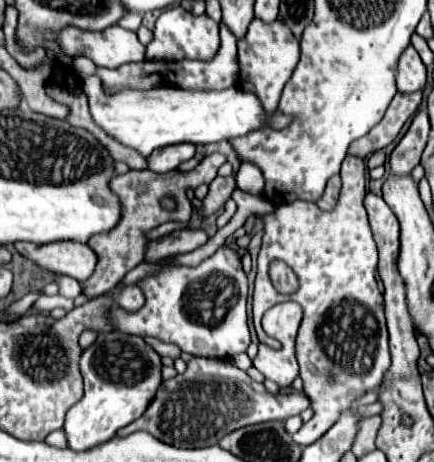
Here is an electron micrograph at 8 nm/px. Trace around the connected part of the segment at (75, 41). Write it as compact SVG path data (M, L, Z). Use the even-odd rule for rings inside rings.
M118 24L102 32L82 32L74 26L56 34L56 40L70 56L88 56L96 66L118 68L128 62L146 60L146 46L140 44L136 32L124 30Z

